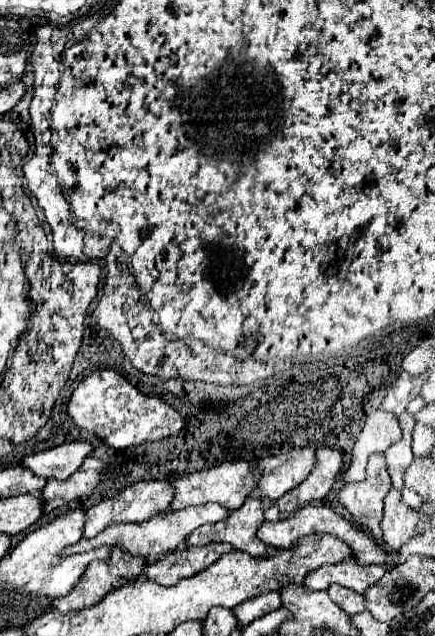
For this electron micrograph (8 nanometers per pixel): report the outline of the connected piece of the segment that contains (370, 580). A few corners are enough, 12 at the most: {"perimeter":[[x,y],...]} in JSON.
{"perimeter":[[355,559],[323,565],[307,575],[309,589],[325,591],[327,581],[363,593],[383,575],[381,565]]}

